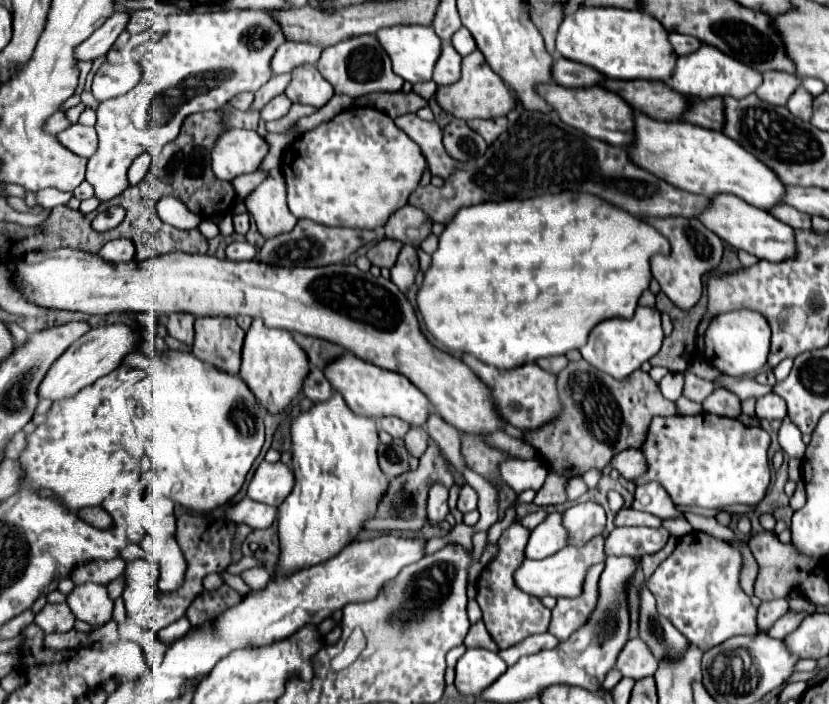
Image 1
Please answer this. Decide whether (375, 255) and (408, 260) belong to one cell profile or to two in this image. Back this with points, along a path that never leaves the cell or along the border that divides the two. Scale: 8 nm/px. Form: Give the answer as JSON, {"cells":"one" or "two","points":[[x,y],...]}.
{"cells":"two","points":[[390,269],[394,267],[394,264],[396,263],[398,256],[400,255],[403,245]]}

